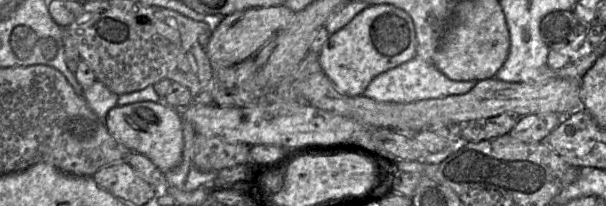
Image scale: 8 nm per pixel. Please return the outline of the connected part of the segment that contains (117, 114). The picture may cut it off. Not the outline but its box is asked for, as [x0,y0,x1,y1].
[105,101,183,173]

